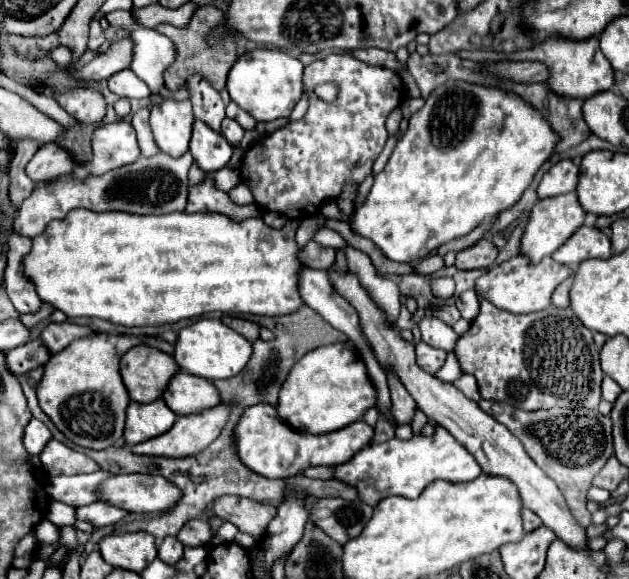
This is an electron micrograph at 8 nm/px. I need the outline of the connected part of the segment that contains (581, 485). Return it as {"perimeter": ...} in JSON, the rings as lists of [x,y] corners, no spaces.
{"perimeter":[[[479,400],[479,406],[497,422],[505,424],[513,432],[513,436],[521,440],[525,452],[533,458],[533,462],[559,486],[573,518],[581,526],[589,526],[591,514],[585,508],[587,504],[585,494],[591,488],[591,480],[613,456],[611,418],[603,416],[599,410],[585,410],[585,408],[583,410],[551,408],[537,412],[521,412],[519,408],[493,400]]]}

